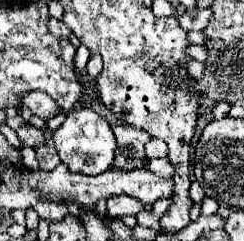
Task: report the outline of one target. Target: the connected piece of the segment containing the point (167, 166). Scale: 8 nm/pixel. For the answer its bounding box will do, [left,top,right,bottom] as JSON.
[149,157,173,179]

